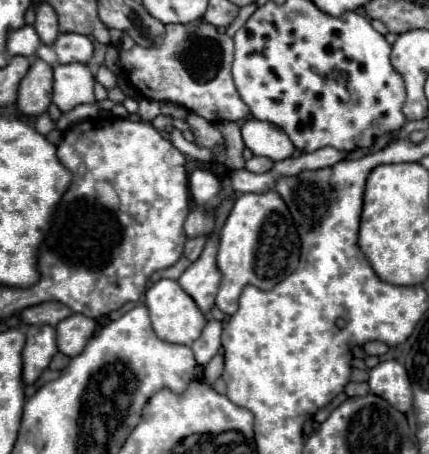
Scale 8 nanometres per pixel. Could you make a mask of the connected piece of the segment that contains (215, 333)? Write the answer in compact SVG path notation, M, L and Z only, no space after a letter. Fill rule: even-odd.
M210 321L202 335L192 343L194 357L200 365L206 365L218 351L220 351L220 335L222 335L222 323L220 321Z

